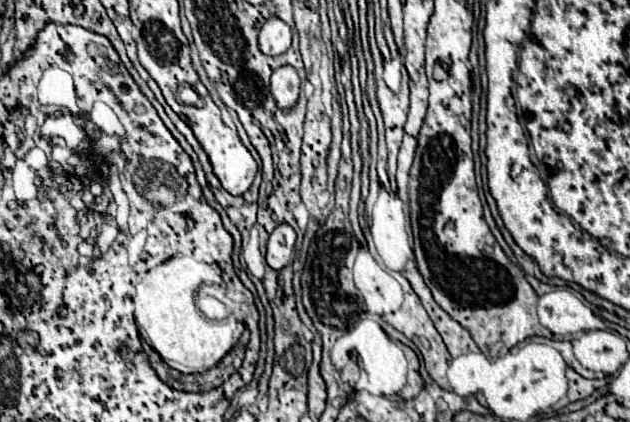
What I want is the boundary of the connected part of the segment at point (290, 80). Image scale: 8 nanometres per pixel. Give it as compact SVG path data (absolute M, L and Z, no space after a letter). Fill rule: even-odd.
M290 65L276 69L272 73L270 93L276 99L280 109L288 111L290 107L294 107L294 103L298 101L298 93L300 93L300 77L298 77L296 69Z

